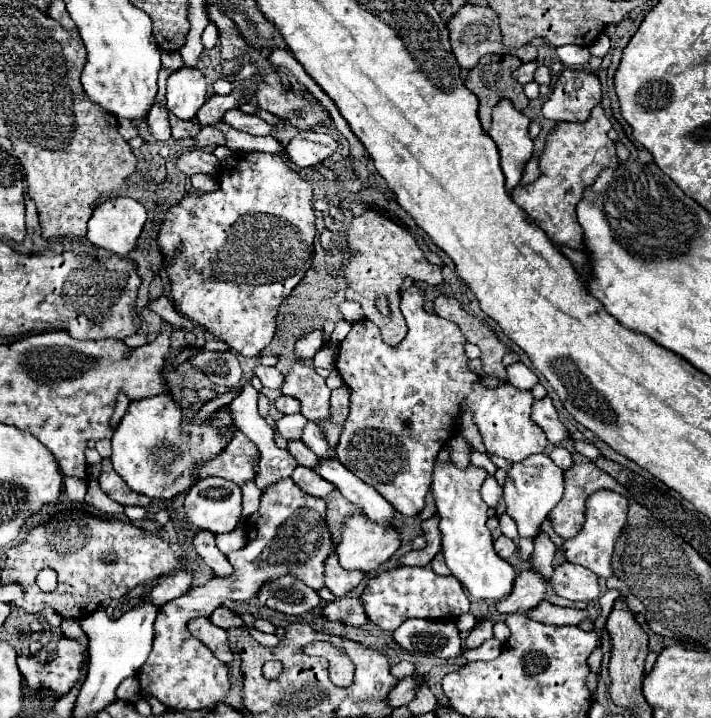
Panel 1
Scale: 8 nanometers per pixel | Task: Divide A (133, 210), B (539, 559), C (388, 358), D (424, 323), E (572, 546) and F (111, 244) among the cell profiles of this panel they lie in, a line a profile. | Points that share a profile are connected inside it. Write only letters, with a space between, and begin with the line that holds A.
A F
B
C D
E

